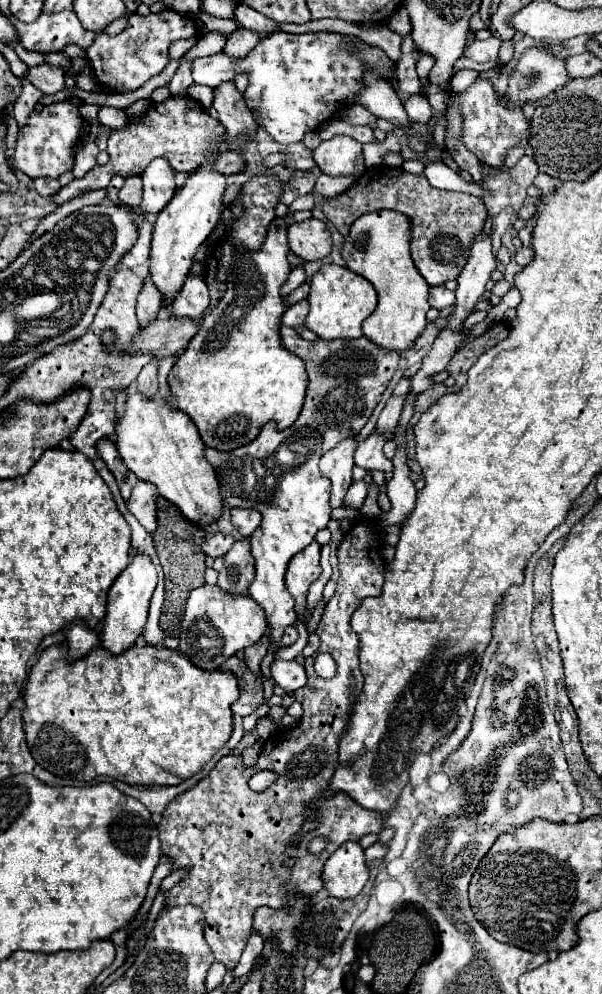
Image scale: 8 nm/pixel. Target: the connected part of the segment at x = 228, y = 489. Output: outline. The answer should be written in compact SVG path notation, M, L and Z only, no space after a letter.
M275 422L265 424L259 436L231 452L205 450L205 458L217 470L221 494L225 502L239 502L241 508L255 508L263 514L259 528L251 534L251 554L255 560L255 580L249 586L251 598L263 608L267 622L273 628L269 652L279 644L283 630L297 622L295 602L285 588L285 570L289 560L307 548L315 534L327 526L331 506L329 480L319 472L321 458L321 434L303 428L277 430Z

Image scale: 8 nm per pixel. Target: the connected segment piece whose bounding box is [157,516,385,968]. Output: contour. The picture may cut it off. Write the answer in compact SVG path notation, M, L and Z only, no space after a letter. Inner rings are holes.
M359 516L337 548L341 576L317 626L317 636L321 640L319 652L329 652L333 656L337 672L333 678L325 680L313 670L313 656L305 658L303 666L309 680L295 692L295 700L303 706L299 726L295 724L289 730L275 732L265 740L263 752L251 768L245 768L237 754L223 756L209 776L167 806L161 826L157 826L163 856L171 860L173 870L187 870L187 876L165 892L165 906L195 904L205 912L205 940L215 954L215 962L225 964L225 968L237 966L251 934L255 908L283 908L295 890L315 896L323 888L321 874L327 858L343 842L359 842L361 836L379 834L383 830L383 816L379 812L361 808L345 794L335 794L323 802L319 800L315 812L319 828L305 834L299 846L289 846L289 840L299 834L303 820L307 820L305 804L317 800L329 786L337 766L339 738L347 726L353 702L363 688L357 634L349 620L363 598L379 596L383 590L385 562L379 554L381 536L375 530L371 520ZM261 770L275 772L277 780L267 790L253 792L247 782ZM317 836L327 838L327 846L321 854L311 854L309 844ZM289 858L295 860L293 868L283 866Z

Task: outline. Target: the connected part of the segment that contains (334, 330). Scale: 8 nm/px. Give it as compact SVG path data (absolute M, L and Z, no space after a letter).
M325 264L319 268L319 272L311 280L311 292L309 292L309 316L305 320L305 326L317 334L321 340L333 340L333 338L361 338L361 324L367 316L373 314L377 306L377 292L371 282L361 278L359 274L351 272L345 266L337 264Z

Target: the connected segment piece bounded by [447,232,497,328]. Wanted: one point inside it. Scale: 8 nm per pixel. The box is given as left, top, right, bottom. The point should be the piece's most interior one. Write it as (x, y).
(481, 262)

